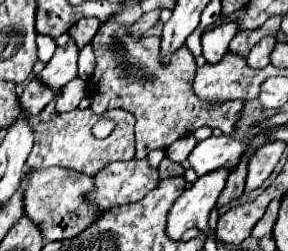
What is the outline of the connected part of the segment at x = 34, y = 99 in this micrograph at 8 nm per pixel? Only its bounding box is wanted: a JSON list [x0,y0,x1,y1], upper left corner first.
[17,78,55,120]

